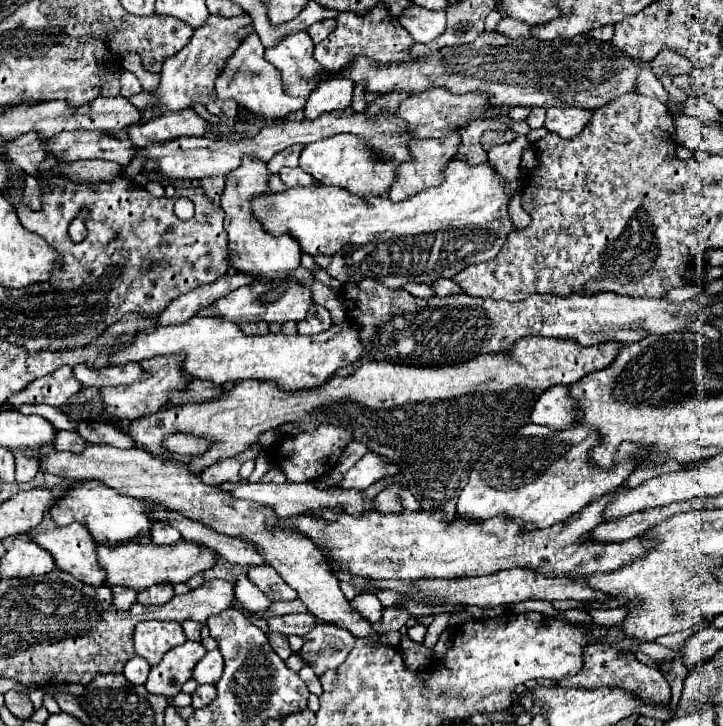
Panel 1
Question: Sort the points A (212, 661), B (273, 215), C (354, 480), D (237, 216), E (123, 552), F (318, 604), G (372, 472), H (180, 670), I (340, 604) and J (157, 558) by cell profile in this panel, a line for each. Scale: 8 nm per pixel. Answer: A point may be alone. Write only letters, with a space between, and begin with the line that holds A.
A
B
C G
D
E J
F I
H

